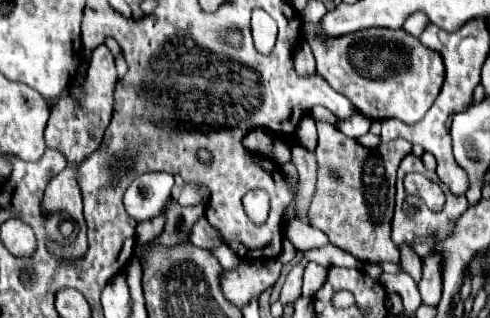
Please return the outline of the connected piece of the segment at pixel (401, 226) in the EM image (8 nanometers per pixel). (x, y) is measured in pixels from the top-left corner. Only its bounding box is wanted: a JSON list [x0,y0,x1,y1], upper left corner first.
[393,155,469,257]

